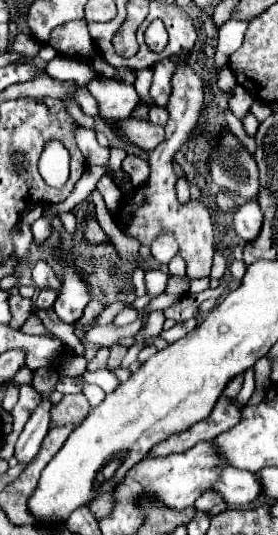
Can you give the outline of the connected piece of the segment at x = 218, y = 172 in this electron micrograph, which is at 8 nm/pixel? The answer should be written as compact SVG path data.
M223 133L219 147L209 161L211 181L243 199L255 199L259 191L259 171L255 159L241 147L233 133Z

